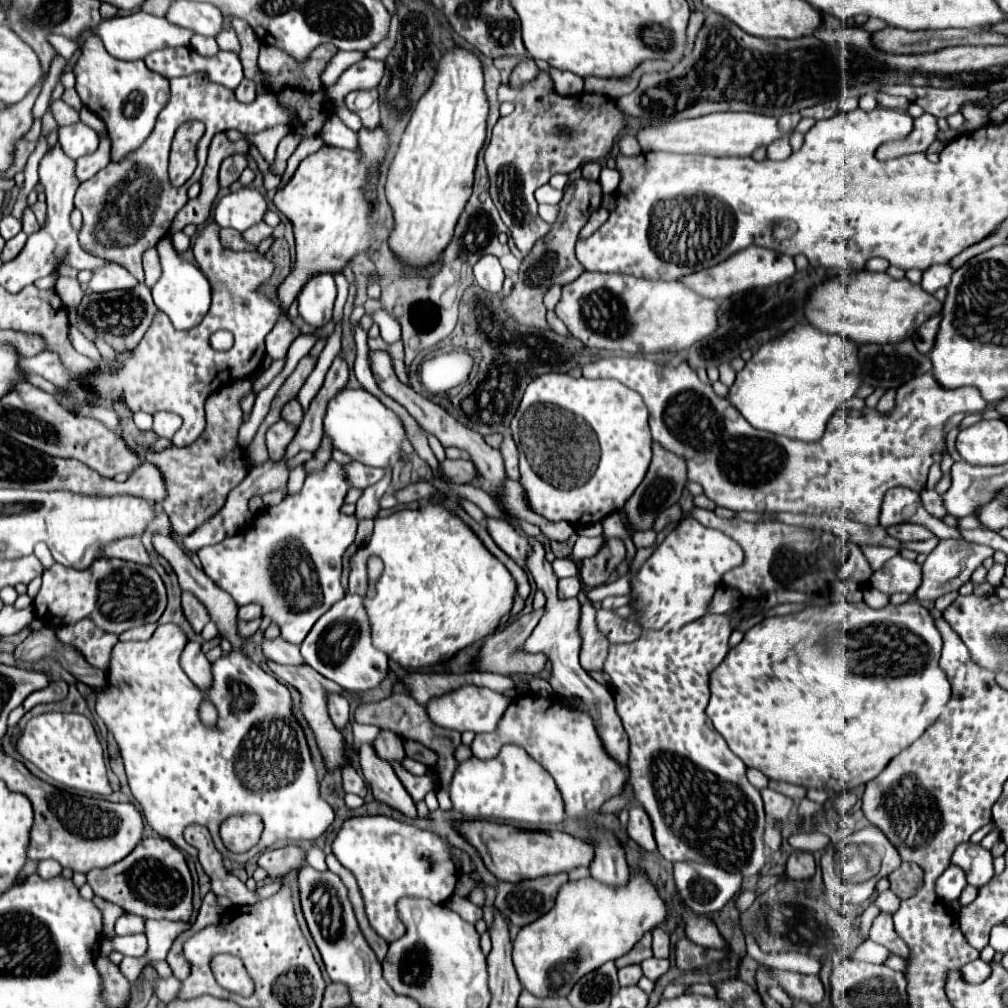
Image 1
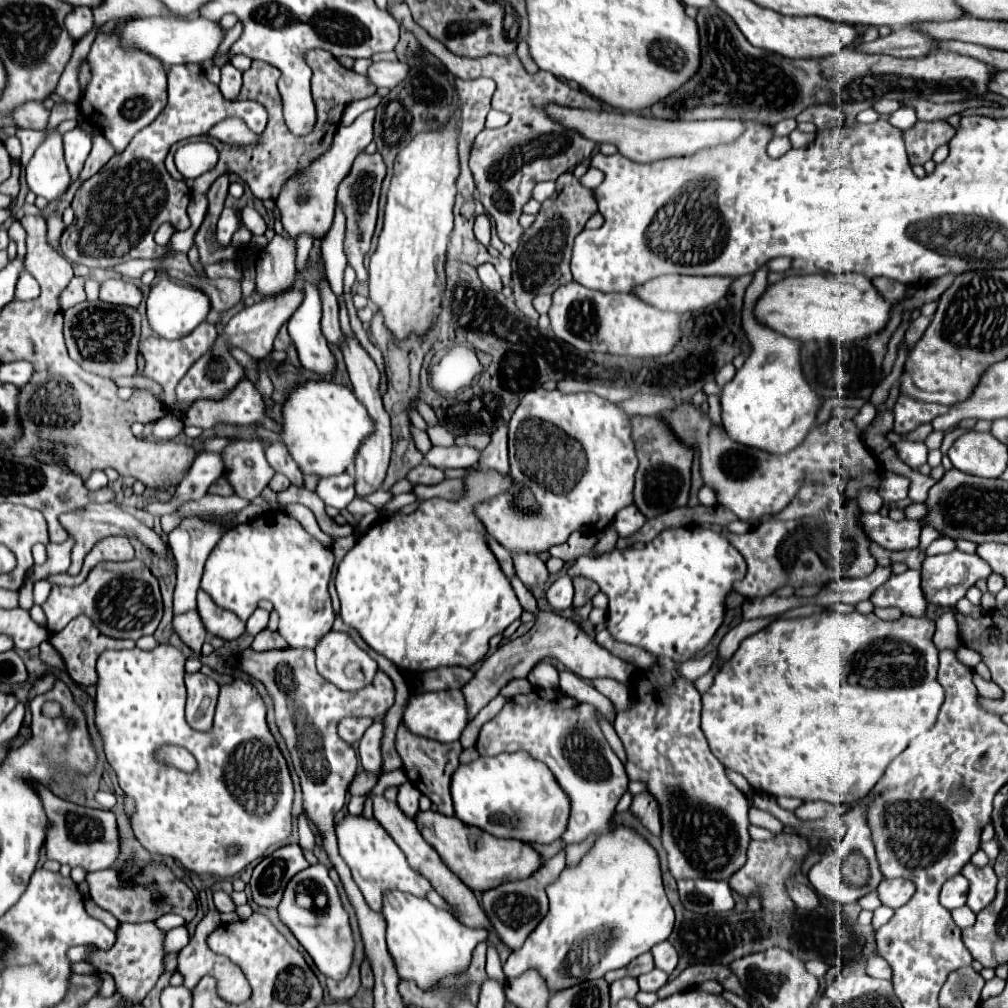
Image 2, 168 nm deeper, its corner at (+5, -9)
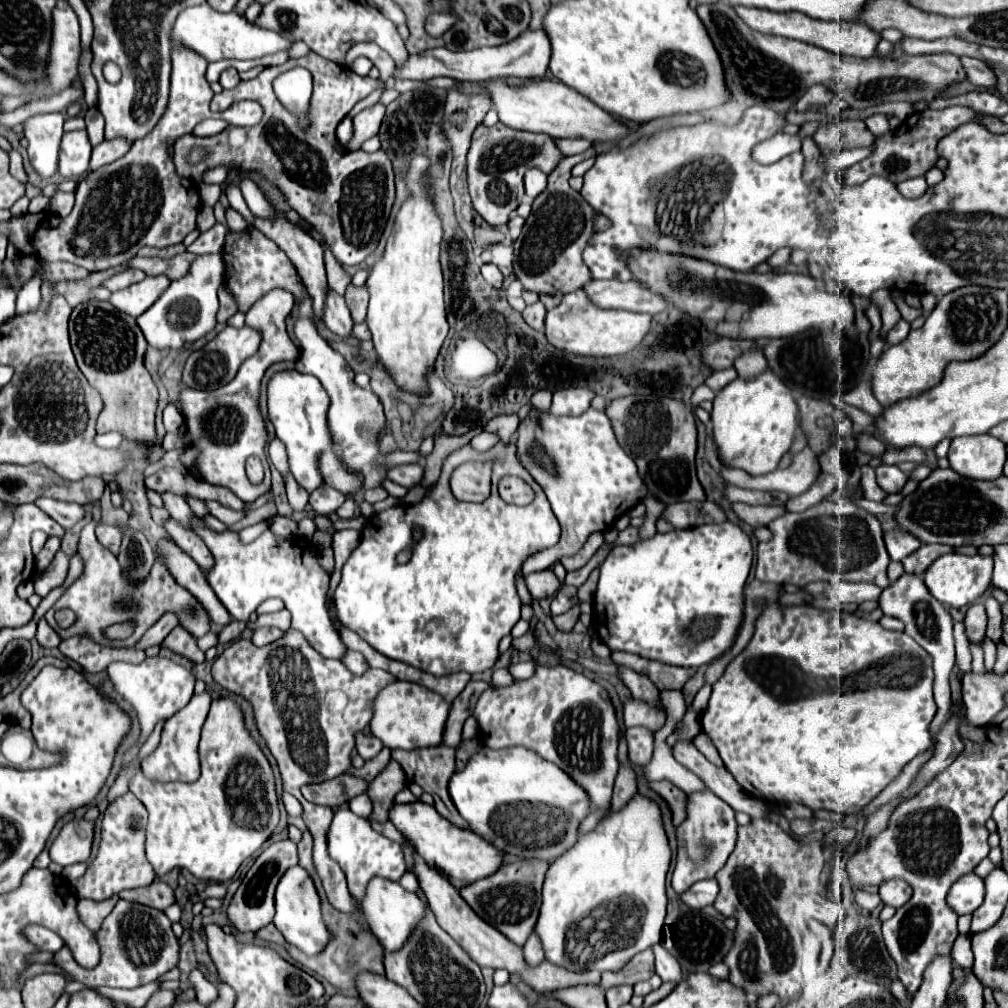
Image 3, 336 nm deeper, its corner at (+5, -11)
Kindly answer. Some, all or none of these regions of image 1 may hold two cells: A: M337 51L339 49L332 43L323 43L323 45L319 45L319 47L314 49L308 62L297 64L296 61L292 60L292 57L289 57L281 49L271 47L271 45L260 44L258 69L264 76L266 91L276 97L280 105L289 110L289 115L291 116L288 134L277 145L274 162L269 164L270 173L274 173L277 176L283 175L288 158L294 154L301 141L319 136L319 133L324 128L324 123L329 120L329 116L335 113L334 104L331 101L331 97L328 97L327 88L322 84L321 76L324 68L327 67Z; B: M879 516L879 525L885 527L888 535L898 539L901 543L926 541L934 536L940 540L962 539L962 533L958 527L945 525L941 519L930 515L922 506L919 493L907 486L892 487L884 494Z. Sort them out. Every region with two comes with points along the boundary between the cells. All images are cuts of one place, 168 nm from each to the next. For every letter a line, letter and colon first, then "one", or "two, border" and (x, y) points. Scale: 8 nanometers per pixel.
A: one
B: two, border (886, 528), (900, 522), (918, 523), (922, 524), (934, 535)

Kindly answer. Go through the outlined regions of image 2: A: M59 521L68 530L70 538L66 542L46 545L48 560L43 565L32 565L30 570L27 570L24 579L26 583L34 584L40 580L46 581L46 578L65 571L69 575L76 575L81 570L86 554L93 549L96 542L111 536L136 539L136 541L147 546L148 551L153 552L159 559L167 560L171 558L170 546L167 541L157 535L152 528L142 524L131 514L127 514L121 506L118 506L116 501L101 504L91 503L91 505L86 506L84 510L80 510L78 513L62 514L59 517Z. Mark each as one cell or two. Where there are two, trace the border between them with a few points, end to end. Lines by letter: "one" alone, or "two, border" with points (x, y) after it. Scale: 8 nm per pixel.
A: two, border (70, 537), (73, 539), (73, 544), (70, 550), (70, 564), (67, 570)

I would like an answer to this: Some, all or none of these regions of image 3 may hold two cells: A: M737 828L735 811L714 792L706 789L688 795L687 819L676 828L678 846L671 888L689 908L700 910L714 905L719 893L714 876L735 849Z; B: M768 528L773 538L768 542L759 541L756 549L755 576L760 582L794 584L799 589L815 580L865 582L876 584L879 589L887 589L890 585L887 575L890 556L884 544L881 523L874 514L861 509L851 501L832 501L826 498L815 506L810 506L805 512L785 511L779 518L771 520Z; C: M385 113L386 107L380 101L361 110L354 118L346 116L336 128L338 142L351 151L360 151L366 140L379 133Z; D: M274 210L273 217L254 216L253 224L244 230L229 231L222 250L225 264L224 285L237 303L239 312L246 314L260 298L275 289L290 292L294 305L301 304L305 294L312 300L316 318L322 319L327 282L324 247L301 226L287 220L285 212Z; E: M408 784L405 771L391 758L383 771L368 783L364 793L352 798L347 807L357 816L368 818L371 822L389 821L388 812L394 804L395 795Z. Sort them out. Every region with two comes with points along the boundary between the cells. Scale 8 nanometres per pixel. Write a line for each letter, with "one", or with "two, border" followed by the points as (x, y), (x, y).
A: two, border (713, 878), (705, 878), (693, 883), (680, 895)
B: one
C: two, border (352, 118), (354, 133), (347, 147)
D: two, border (251, 225), (272, 239), (283, 250), (298, 272), (307, 292)
E: two, border (363, 793), (368, 797), (372, 806), (368, 817)

